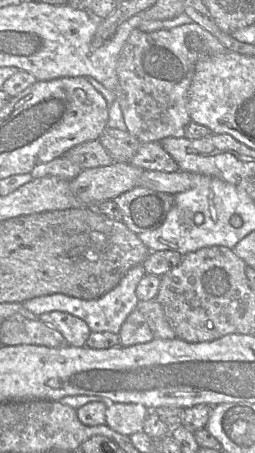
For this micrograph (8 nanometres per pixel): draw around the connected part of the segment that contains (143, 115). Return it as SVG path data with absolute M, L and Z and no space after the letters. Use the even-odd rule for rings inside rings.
M195 22L169 29L131 31L117 61L116 98L127 131L141 143L167 137L184 137L191 121L187 108L188 89L196 64L207 57L225 53L219 40Z

